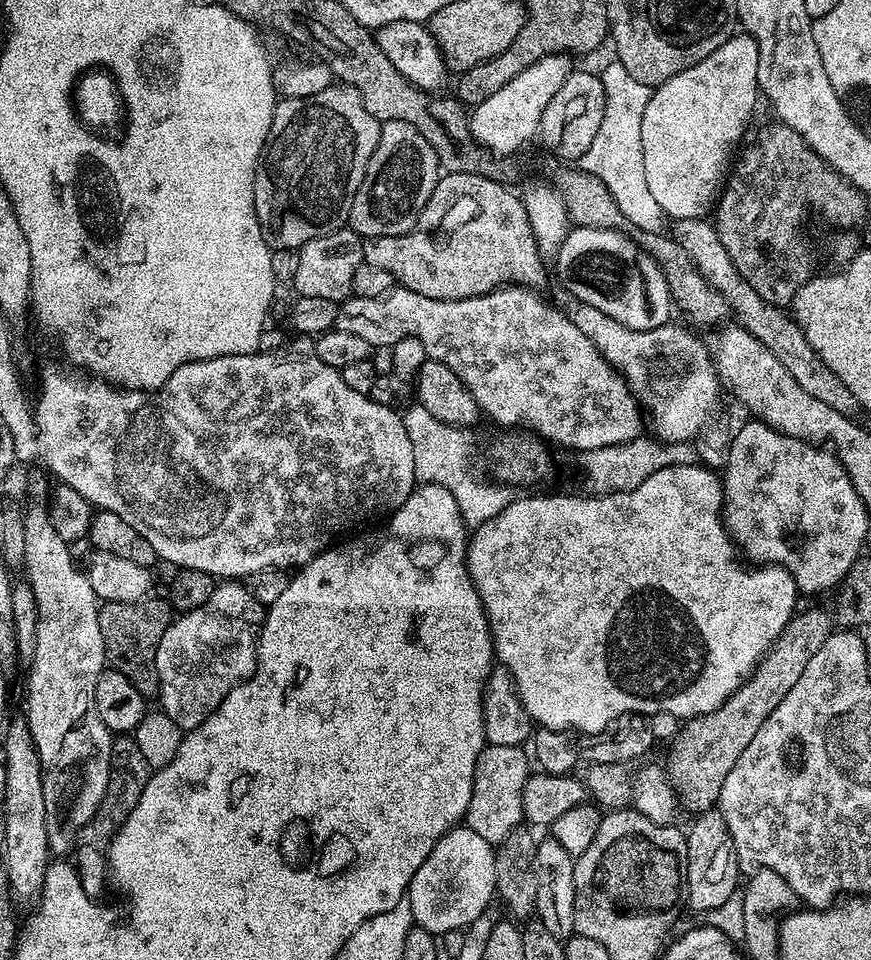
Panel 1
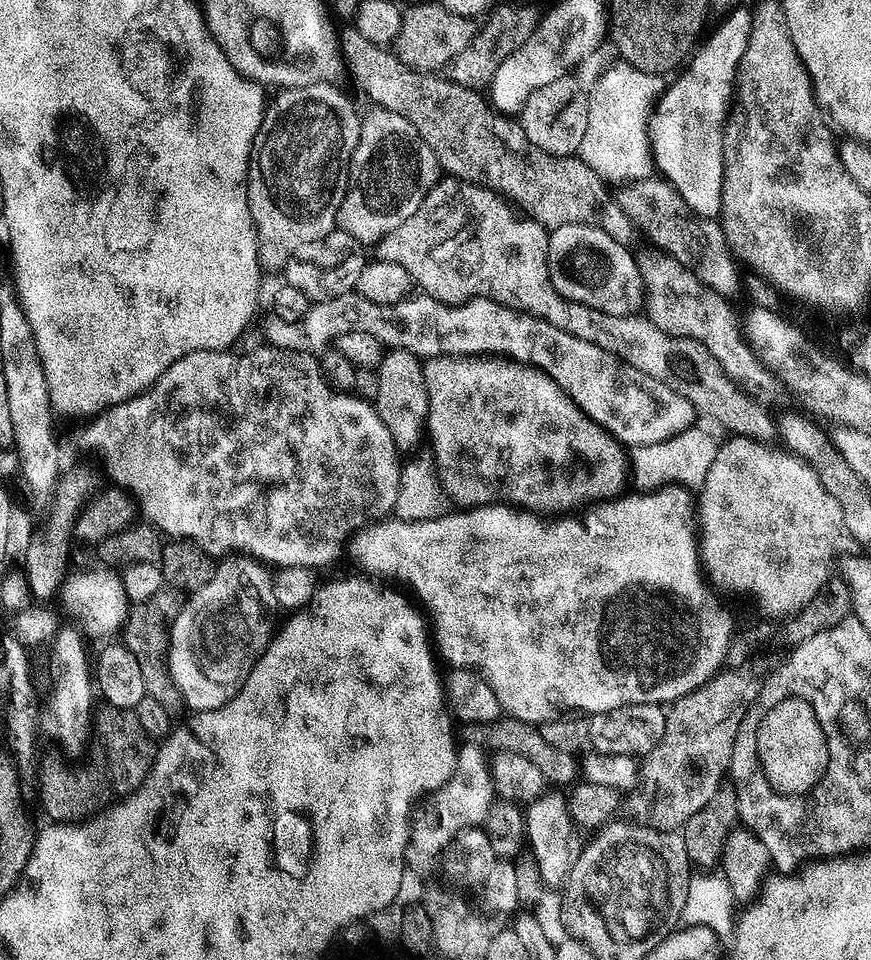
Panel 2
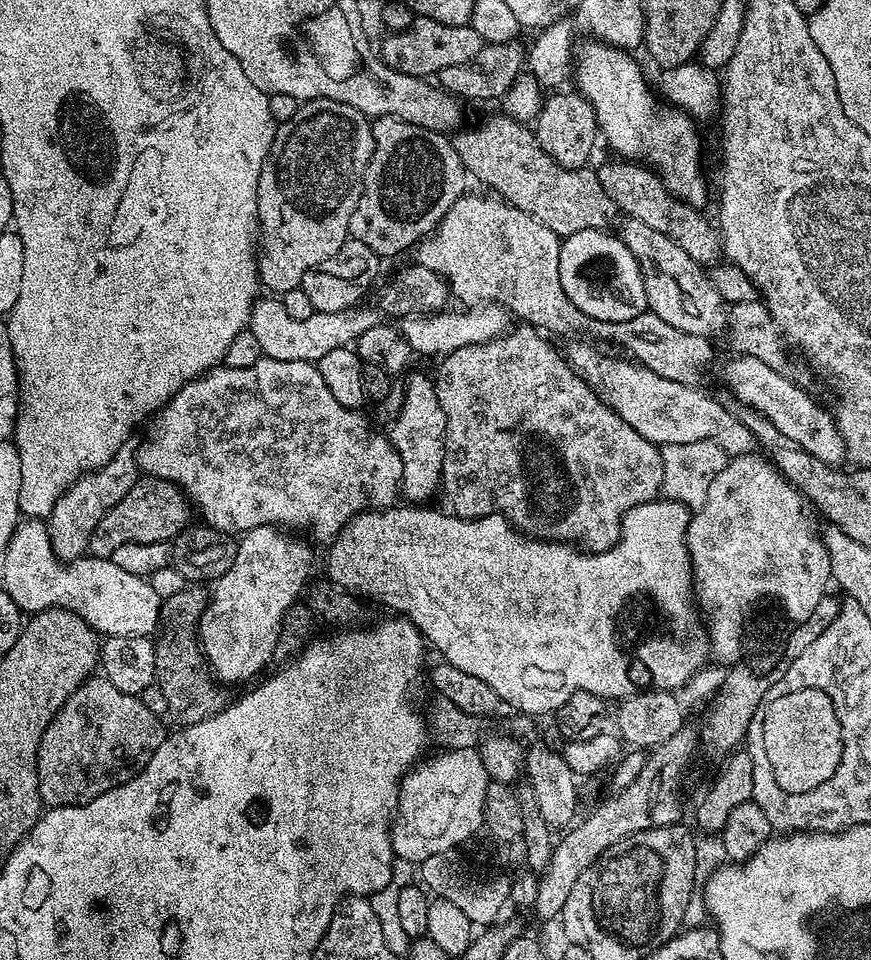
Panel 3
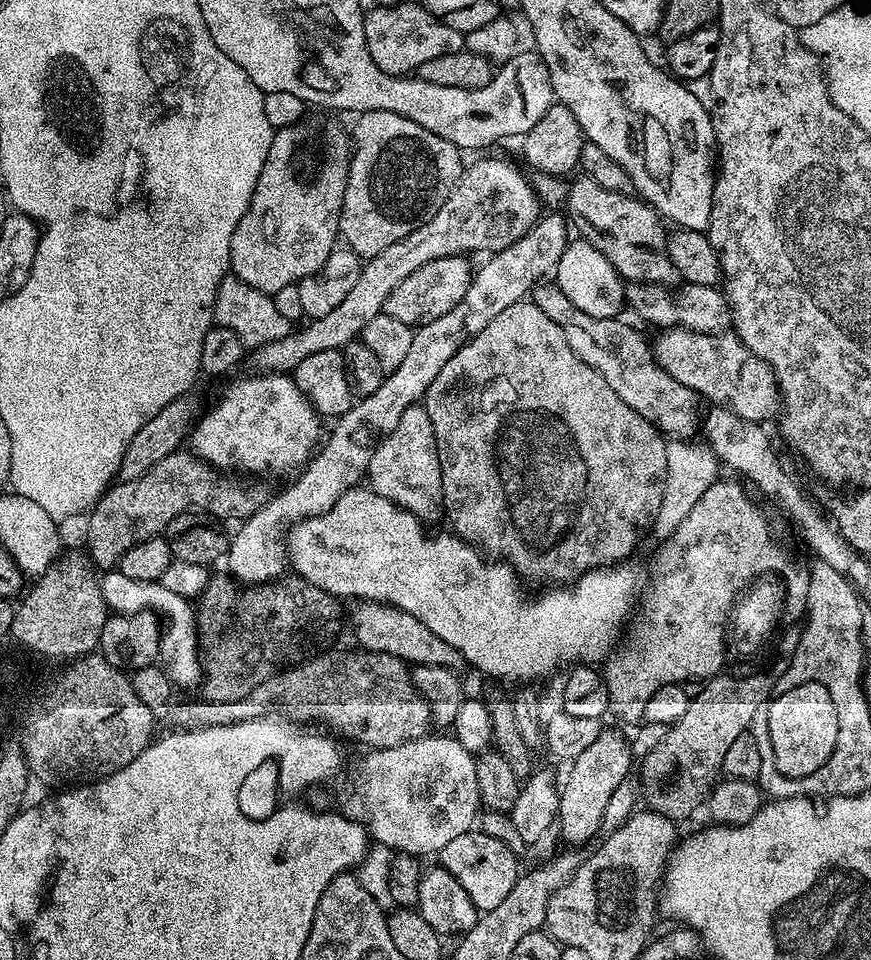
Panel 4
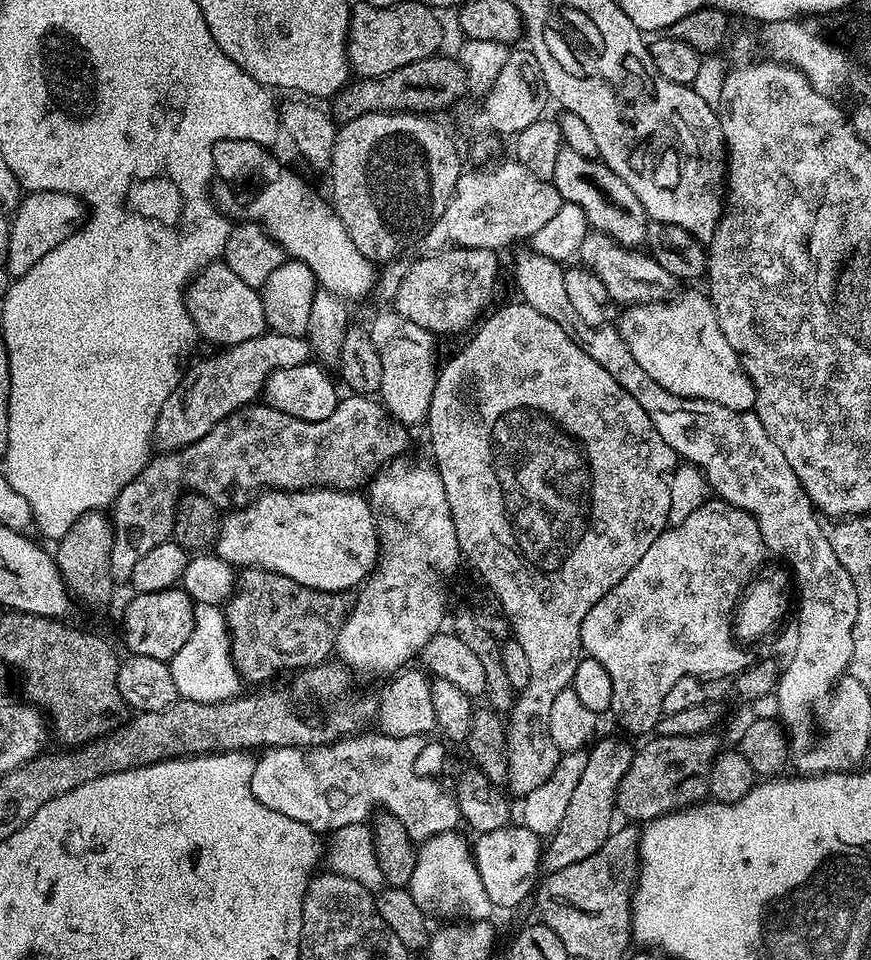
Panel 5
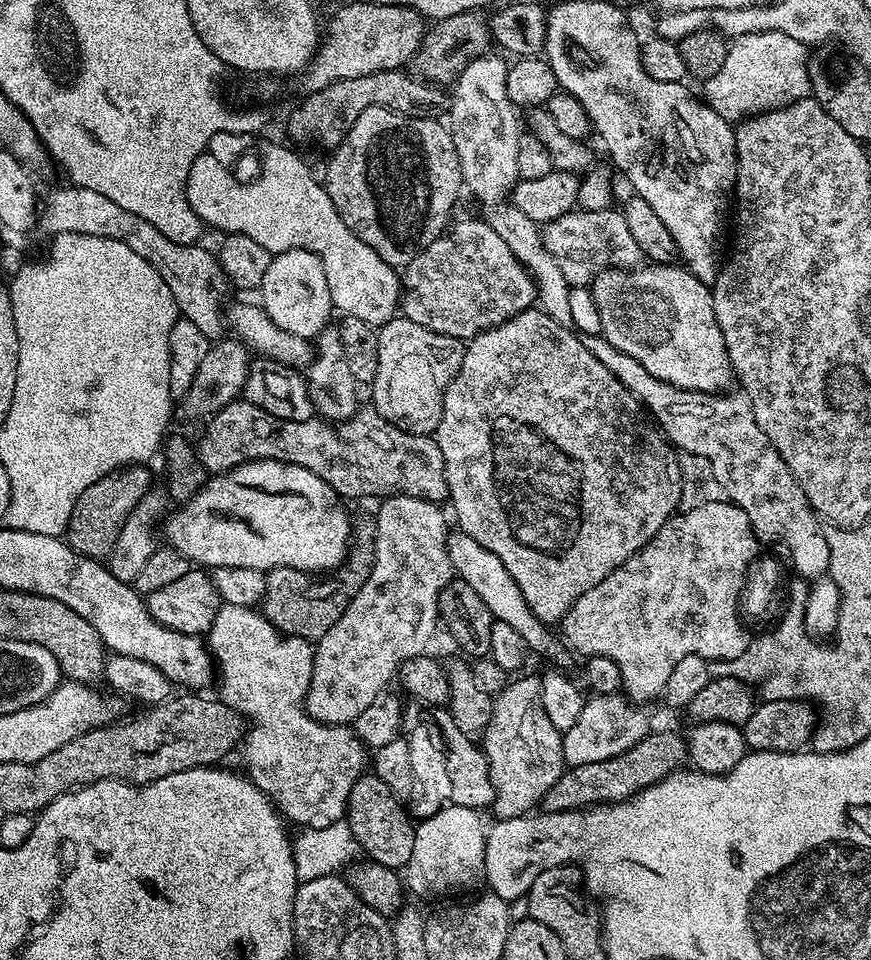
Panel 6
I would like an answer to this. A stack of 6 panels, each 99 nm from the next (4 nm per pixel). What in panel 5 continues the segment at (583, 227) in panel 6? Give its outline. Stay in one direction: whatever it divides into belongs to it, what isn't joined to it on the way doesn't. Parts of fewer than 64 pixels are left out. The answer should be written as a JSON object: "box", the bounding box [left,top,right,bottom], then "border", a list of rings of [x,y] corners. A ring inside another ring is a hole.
{"box":[578,230,678,306],"border":[[[595,230],[589,231],[582,242],[578,260],[600,279],[602,286],[606,286],[616,306],[656,306],[667,301],[678,288],[676,279],[666,274],[666,270],[662,270],[662,266],[658,266],[651,256],[611,240],[609,236]]]}

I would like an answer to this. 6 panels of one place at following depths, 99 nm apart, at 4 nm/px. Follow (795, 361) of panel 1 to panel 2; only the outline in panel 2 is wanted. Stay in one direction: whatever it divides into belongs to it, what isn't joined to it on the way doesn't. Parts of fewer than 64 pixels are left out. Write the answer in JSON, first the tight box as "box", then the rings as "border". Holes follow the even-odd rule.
{"box":[619,178,742,298],"border":[[[649,178],[643,180],[633,190],[619,195],[622,210],[631,218],[637,229],[662,251],[673,256],[675,263],[692,272],[705,286],[714,290],[720,296],[735,298],[742,292],[742,276],[732,247],[726,242],[726,234],[720,227],[719,219],[710,216],[700,216],[678,194],[667,180],[663,178]]]}

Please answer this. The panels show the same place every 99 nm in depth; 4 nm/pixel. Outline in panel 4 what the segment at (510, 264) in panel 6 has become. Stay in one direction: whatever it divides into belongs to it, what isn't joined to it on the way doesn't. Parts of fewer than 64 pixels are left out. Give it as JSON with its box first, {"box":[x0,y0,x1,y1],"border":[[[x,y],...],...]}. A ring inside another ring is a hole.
{"box":[383,255,474,326],"border":[[[463,255],[447,256],[434,262],[426,262],[426,266],[414,270],[414,274],[410,274],[410,278],[405,278],[390,293],[390,298],[386,298],[383,315],[409,326],[419,326],[449,313],[458,302],[462,302],[474,275],[473,266],[464,260],[467,259]]]}

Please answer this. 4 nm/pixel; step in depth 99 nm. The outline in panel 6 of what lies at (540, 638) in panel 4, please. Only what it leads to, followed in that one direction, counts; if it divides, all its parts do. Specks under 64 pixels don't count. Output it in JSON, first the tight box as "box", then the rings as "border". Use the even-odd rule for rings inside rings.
{"box":[162,460,352,574],"border":[[[249,460],[247,464],[240,464],[229,472],[208,478],[200,490],[176,508],[177,512],[169,511],[167,513],[162,529],[164,528],[164,536],[168,539],[165,540],[167,547],[181,552],[193,565],[203,566],[208,570],[218,568],[259,568],[261,570],[296,568],[299,572],[309,574],[328,574],[343,564],[344,557],[348,554],[348,545],[352,535],[352,524],[340,504],[343,503],[341,497],[336,495],[336,491],[326,482],[322,482],[322,478],[318,478],[318,474],[310,474],[310,470],[293,464],[284,464],[280,460]]]}

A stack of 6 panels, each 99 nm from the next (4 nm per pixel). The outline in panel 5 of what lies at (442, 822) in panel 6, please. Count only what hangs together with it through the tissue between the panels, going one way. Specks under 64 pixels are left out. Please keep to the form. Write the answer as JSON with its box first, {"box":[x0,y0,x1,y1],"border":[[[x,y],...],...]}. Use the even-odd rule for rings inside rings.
{"box":[407,831,494,922],"border":[[[459,831],[443,832],[423,841],[416,849],[414,874],[410,874],[407,890],[425,917],[441,916],[444,922],[467,922],[493,919],[494,906],[482,886],[470,852],[464,849]]]}

